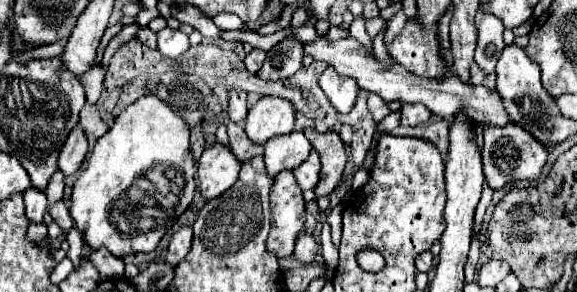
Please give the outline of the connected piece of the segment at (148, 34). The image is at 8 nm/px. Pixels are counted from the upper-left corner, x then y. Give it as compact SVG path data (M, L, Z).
M142 26L142 28L138 30L136 38L138 38L144 46L148 46L148 48L156 48L156 34L154 34L148 26Z

